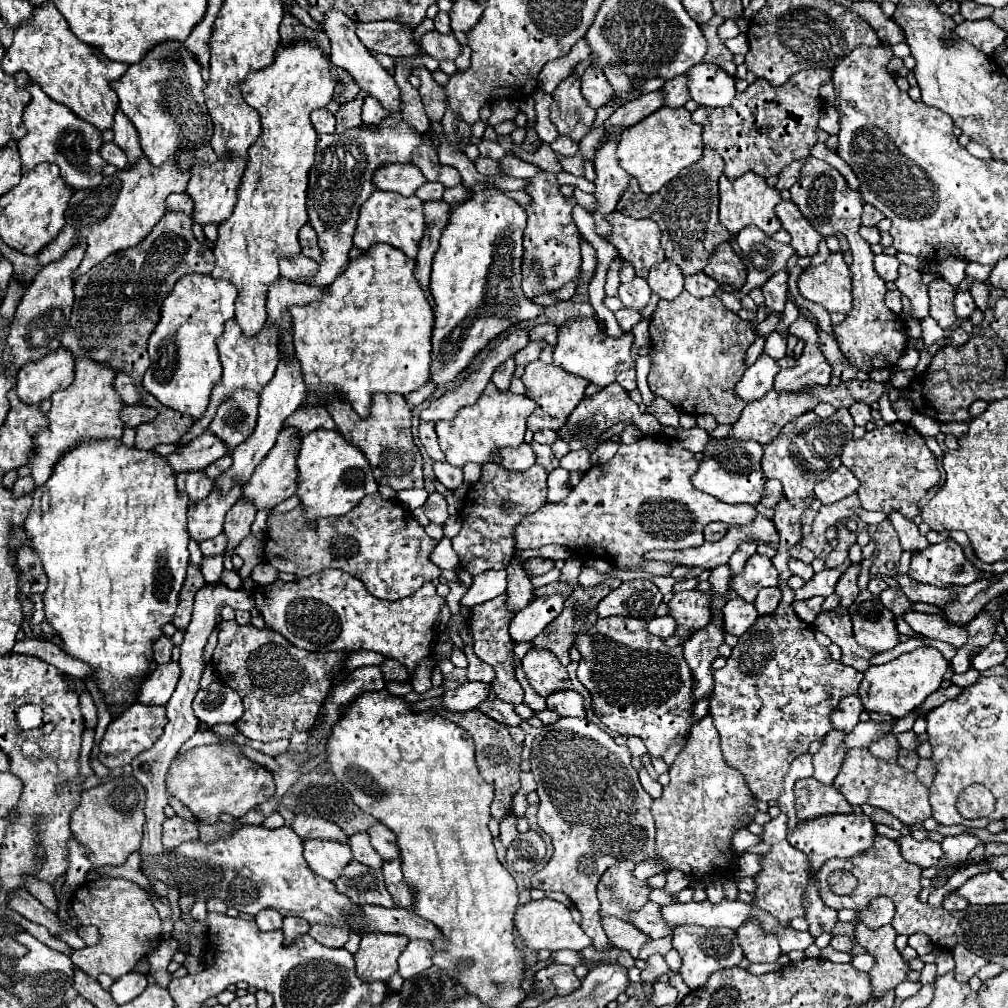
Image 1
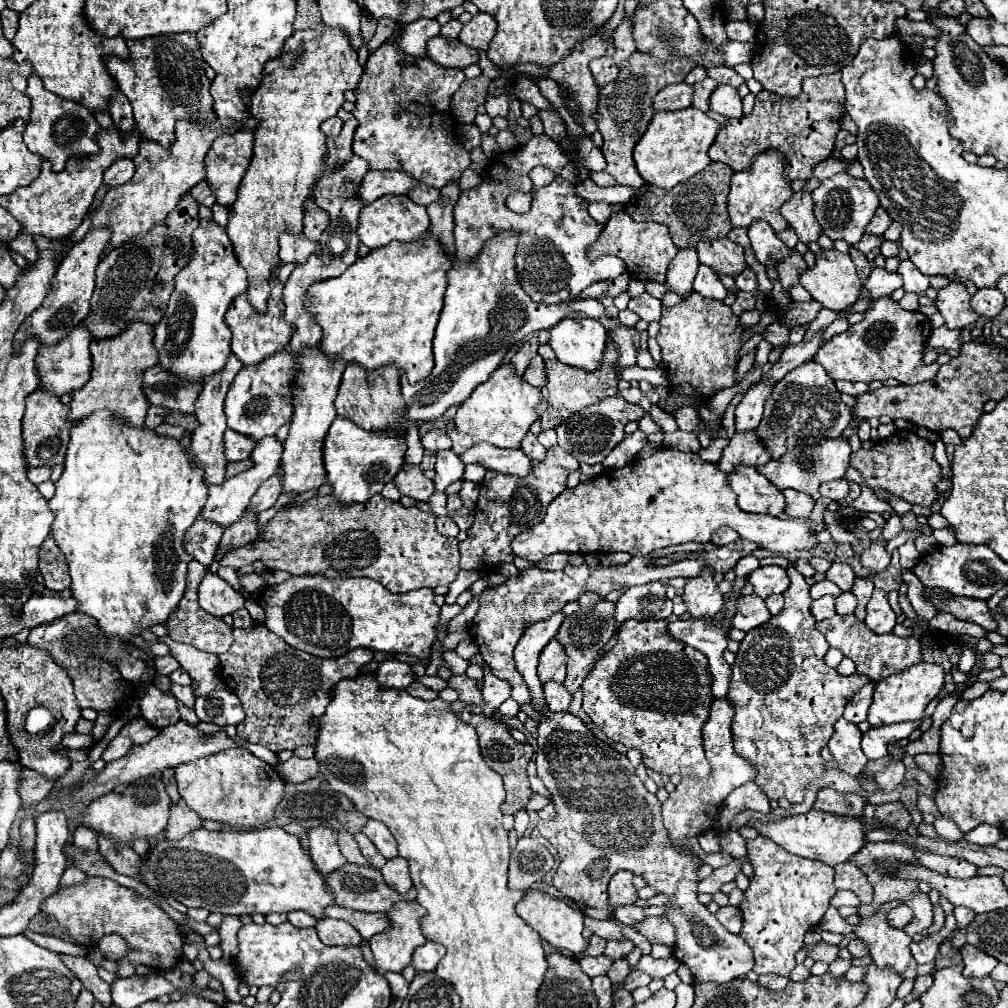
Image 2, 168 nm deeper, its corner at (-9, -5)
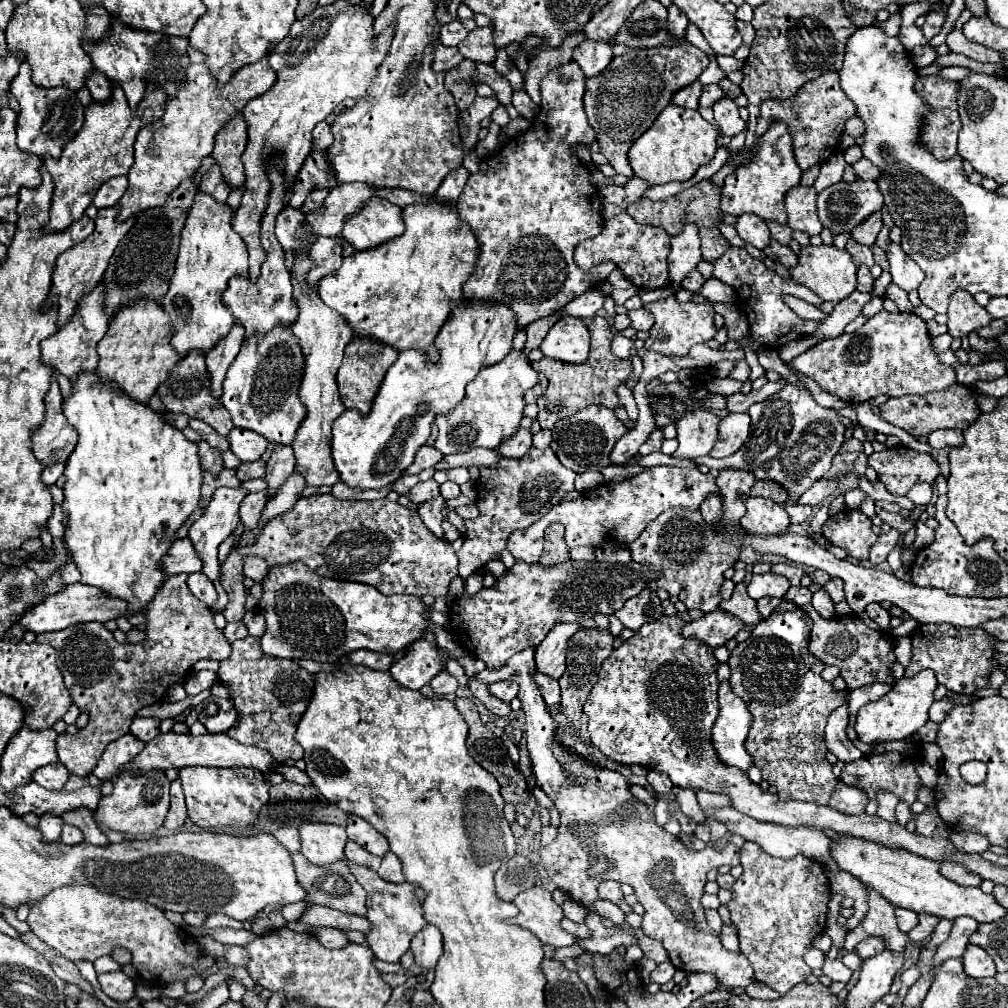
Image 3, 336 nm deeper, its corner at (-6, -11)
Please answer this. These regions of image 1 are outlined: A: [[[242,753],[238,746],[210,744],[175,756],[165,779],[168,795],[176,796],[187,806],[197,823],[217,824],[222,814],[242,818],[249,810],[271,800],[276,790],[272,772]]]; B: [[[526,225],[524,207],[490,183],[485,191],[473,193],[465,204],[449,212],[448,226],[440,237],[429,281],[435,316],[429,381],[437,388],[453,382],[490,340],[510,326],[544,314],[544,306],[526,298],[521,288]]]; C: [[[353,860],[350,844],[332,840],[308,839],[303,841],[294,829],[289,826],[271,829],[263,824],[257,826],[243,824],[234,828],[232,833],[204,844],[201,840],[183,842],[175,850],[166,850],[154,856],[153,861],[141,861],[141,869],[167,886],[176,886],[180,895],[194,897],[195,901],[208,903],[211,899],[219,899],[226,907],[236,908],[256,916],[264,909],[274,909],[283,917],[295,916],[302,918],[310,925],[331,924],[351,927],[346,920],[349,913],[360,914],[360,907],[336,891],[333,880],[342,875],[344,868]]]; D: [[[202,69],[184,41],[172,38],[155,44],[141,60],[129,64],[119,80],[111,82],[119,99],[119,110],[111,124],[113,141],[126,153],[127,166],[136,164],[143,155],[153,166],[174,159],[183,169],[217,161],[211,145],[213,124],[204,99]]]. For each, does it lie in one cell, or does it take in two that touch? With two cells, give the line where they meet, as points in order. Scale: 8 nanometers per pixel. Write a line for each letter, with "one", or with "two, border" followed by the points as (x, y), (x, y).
A: one
B: one
C: two, border (303, 841), (302, 855), (307, 865), (319, 875), (332, 881)
D: two, border (120, 108), (121, 112), (135, 127), (143, 154)

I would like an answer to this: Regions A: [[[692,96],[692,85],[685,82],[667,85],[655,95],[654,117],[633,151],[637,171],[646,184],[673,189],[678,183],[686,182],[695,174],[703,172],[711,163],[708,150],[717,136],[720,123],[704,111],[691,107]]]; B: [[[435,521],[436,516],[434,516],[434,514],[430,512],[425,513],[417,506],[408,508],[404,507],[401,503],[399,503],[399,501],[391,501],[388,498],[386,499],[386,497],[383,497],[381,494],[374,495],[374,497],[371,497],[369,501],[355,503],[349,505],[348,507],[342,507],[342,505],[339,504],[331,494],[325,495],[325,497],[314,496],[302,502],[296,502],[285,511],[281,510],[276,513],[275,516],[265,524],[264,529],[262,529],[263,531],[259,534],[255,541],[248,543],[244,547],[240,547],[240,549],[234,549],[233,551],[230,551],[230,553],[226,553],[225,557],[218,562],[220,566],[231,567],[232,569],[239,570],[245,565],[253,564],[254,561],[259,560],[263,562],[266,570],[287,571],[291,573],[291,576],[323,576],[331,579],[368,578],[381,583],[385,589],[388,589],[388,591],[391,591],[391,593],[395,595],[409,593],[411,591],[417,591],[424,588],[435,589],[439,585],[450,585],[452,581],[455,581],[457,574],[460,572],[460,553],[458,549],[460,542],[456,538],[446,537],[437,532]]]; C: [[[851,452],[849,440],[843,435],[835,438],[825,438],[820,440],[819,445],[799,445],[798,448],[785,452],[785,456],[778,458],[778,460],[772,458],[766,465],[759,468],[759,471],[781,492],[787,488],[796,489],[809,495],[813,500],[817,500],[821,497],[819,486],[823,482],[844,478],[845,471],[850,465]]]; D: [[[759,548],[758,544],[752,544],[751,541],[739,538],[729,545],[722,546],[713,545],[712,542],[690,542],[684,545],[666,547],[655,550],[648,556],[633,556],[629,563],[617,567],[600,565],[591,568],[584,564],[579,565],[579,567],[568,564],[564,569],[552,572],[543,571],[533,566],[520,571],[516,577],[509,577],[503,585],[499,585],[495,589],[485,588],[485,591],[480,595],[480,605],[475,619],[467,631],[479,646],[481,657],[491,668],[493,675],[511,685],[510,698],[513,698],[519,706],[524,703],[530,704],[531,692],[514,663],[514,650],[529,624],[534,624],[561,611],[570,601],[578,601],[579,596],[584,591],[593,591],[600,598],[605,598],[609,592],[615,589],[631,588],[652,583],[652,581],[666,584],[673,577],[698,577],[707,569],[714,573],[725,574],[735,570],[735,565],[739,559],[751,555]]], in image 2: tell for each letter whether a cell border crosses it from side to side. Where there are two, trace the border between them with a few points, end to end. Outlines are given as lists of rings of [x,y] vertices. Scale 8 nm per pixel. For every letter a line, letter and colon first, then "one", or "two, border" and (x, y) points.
A: two, border (690, 106), (677, 110), (654, 112)
B: one
C: one
D: one

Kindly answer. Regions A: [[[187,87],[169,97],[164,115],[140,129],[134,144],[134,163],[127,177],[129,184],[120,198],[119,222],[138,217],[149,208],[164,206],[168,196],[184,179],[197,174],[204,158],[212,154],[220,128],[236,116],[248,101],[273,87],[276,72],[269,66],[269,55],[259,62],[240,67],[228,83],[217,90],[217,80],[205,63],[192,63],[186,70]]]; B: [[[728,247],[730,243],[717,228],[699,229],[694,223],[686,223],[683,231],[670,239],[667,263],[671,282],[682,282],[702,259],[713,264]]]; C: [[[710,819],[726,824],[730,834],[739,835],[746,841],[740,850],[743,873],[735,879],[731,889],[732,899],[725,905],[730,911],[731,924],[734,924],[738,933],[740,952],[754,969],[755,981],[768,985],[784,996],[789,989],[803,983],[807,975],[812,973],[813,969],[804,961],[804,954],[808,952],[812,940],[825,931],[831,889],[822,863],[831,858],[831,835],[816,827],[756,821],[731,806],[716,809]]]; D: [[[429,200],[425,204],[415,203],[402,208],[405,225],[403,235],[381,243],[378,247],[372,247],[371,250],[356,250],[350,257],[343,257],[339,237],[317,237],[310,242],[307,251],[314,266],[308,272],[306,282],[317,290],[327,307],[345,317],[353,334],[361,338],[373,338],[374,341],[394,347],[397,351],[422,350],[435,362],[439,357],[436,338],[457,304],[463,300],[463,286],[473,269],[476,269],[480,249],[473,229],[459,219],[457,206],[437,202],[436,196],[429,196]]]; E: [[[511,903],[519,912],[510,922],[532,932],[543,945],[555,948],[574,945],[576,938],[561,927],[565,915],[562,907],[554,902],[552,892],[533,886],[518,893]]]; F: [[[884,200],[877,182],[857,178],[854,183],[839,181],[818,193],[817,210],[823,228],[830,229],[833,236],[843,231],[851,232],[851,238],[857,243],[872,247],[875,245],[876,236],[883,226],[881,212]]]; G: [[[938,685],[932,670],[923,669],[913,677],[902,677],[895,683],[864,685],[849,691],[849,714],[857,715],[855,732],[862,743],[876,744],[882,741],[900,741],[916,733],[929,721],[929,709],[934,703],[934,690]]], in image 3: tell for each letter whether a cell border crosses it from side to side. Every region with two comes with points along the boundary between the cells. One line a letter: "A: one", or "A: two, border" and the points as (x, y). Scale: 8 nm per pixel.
A: one
B: two, border (699, 229), (698, 237), (700, 239), (702, 258)
C: two, border (746, 842), (753, 841), (769, 854), (780, 858), (802, 854), (821, 863)
D: two, border (343, 257), (339, 269), (333, 274), (324, 276), (316, 284), (317, 289)
E: one
F: two, border (880, 211), (873, 212), (850, 231)
G: two, border (893, 684), (892, 688), (882, 696), (864, 704), (857, 711), (857, 714)

